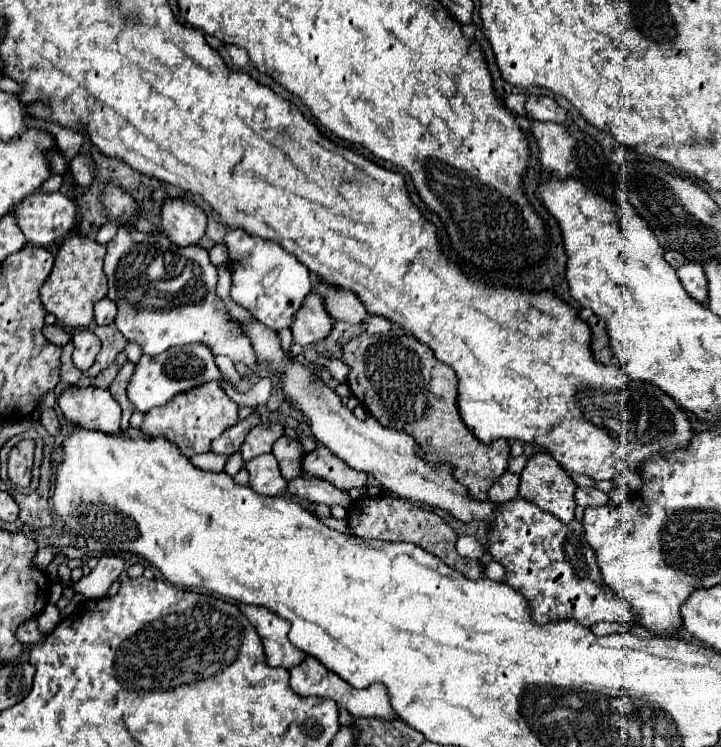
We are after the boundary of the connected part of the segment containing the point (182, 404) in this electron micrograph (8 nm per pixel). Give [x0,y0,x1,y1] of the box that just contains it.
[141,384,239,456]

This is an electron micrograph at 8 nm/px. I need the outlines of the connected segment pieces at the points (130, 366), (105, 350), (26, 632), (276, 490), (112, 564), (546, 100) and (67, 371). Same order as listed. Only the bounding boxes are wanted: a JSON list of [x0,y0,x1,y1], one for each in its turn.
[[109,362,135,426],[93,324,129,376],[17,620,47,644],[245,454,289,496],[79,556,125,598],[525,96,567,122],[60,342,83,384]]

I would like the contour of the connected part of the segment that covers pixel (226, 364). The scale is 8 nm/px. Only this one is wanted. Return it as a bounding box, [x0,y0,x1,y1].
[215,356,243,386]

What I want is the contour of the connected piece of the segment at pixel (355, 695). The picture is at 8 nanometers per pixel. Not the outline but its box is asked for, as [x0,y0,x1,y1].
[289,656,397,718]

